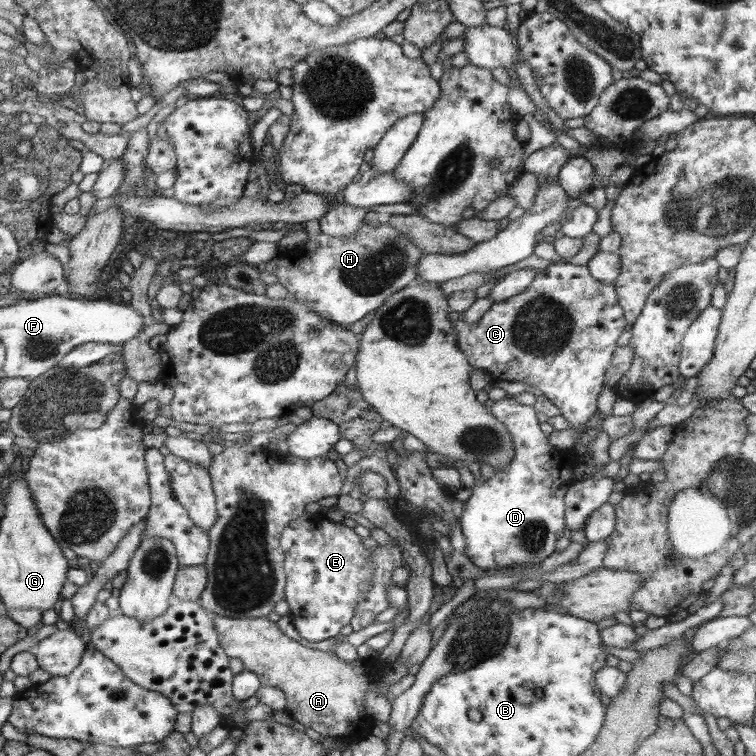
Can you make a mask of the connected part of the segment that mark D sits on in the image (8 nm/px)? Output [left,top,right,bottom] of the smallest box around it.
[459,396,581,571]

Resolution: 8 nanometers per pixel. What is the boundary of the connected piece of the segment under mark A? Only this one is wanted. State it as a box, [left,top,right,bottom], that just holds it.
[212,614,415,739]

